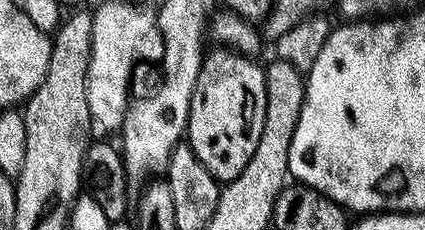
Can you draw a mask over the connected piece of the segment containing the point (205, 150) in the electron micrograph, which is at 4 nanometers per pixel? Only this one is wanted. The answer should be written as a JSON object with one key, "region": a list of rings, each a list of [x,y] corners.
{"region":[[[230,48],[215,49],[219,50],[206,51],[203,66],[197,76],[197,84],[193,88],[185,142],[216,182],[226,184],[237,180],[237,176],[245,172],[245,164],[249,164],[249,156],[253,156],[254,150],[257,149],[257,140],[261,140],[261,128],[265,125],[265,76],[264,67],[258,66],[254,57]]]}

